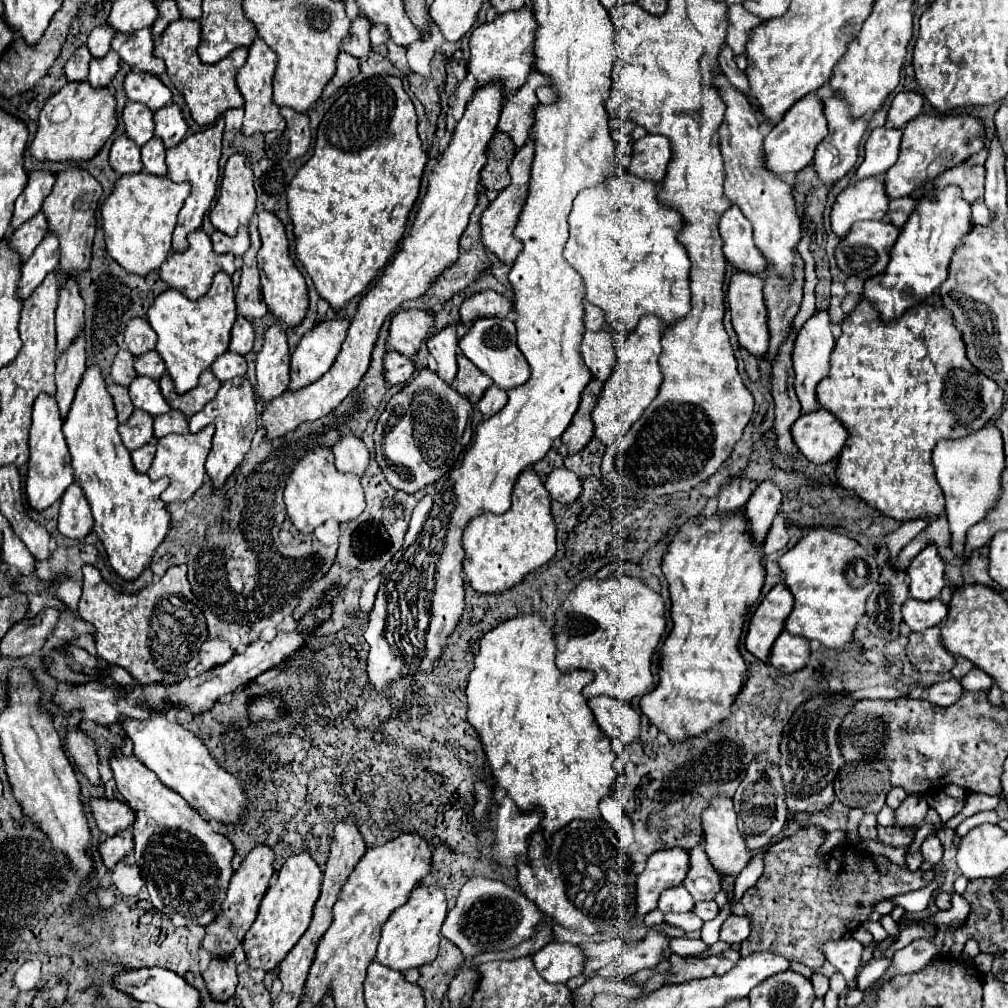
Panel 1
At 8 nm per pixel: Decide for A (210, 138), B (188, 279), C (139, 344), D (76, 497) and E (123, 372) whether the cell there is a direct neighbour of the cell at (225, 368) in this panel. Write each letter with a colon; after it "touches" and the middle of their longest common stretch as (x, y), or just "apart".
A: apart
B: apart
C: apart
D: apart
E: apart

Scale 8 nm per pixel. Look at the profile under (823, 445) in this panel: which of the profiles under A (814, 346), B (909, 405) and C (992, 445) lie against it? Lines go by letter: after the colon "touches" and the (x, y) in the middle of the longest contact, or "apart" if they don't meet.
A: touches (810, 411)
B: touches (842, 426)
C: apart

